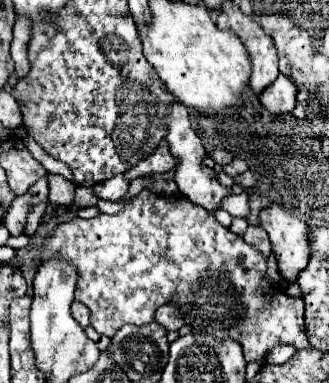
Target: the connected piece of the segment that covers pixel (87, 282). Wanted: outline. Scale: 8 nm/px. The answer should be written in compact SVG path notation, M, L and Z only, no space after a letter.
M144 188L118 214L98 214L90 220L74 218L58 224L52 236L44 238L40 260L44 262L52 256L76 266L78 282L74 300L88 306L92 328L108 338L120 326L132 324L132 308L158 308L166 302L176 302L186 324L192 324L198 332L238 340L248 362L266 360L268 352L278 344L290 344L296 350L310 346L304 328L304 302L270 288L266 282L266 258L182 194L156 194Z

